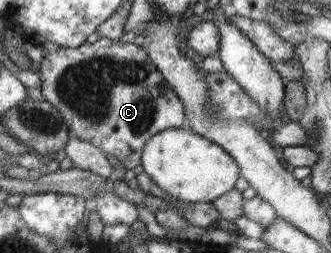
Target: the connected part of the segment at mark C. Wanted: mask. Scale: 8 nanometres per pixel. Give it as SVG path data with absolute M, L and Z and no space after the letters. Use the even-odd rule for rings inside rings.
M101 37L94 43L84 41L76 48L59 47L56 51L45 52L35 70L40 75L42 98L60 112L69 132L101 148L109 158L118 158L125 170L139 170L144 145L151 136L184 124L183 102L158 72L147 52L136 42Z

